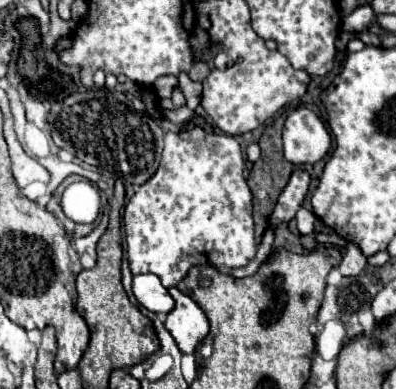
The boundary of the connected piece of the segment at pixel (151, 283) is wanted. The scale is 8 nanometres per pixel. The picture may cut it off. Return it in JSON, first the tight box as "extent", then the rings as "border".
{"extent":[133,273,175,315],"border":[[[147,273],[135,275],[133,277],[133,295],[145,309],[149,309],[151,313],[157,313],[157,315],[167,315],[175,307],[173,297],[159,283],[157,275],[147,275]]]}

